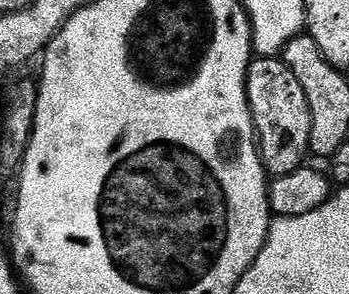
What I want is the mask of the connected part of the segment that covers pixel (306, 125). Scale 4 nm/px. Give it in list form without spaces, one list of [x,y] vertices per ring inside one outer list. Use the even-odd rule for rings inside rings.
[[[254,58],[246,76],[246,93],[258,138],[262,164],[271,177],[292,174],[307,163],[312,134],[312,114],[308,110],[308,94],[296,74],[280,58]]]

